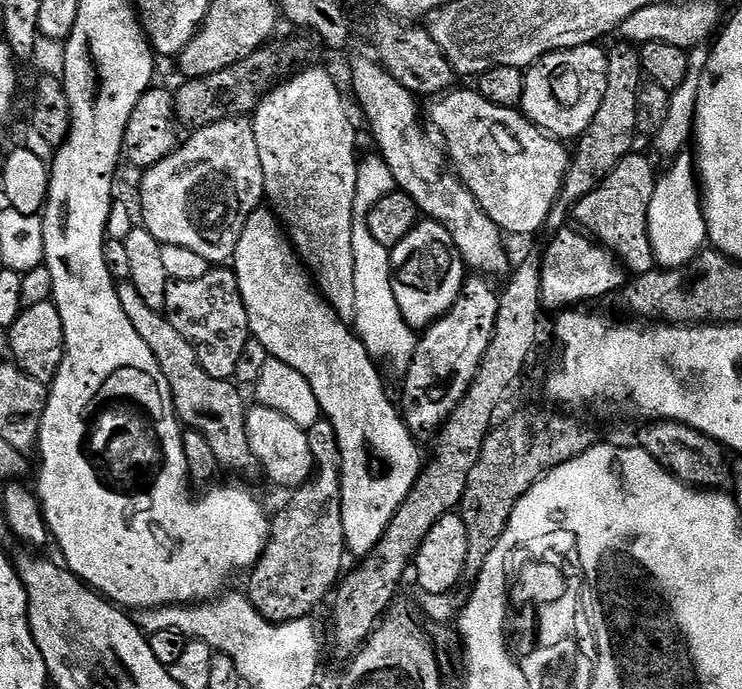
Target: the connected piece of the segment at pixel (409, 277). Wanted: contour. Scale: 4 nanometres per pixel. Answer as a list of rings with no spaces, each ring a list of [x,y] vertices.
[[[424,218],[391,249],[390,255],[394,298],[397,299],[402,318],[409,327],[423,330],[433,324],[439,316],[445,316],[452,303],[460,296],[460,288],[466,279],[466,265],[454,246],[454,238],[450,238],[450,234],[446,234],[446,230],[438,222]]]

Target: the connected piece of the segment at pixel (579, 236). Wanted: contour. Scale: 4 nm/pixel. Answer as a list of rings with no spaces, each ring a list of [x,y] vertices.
[[[565,226],[548,237],[548,245],[540,256],[540,302],[545,309],[564,310],[569,306],[584,306],[587,300],[600,300],[611,292],[619,293],[625,287],[626,272],[620,261],[591,236],[575,227]]]

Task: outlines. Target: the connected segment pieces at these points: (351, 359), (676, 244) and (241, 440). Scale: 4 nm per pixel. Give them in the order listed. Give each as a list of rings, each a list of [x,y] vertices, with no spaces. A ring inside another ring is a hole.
[[[256,209],[247,219],[242,238],[238,238],[234,271],[255,343],[257,340],[271,359],[286,362],[310,382],[323,419],[334,426],[340,451],[344,546],[356,558],[368,556],[420,476],[421,445],[404,425],[393,397],[388,397],[377,361],[320,295],[271,209]]]
[[[685,150],[669,164],[672,165],[665,172],[659,173],[654,198],[650,198],[648,233],[657,265],[661,268],[680,268],[689,264],[709,243],[708,227],[704,221],[704,206],[693,153]]]
[[[124,282],[117,287],[116,293],[122,302],[122,310],[126,310],[126,318],[130,318],[130,326],[138,330],[138,338],[150,346],[150,354],[160,363],[164,381],[170,386],[172,401],[181,425],[194,431],[200,431],[210,444],[214,458],[225,472],[257,471],[258,465],[250,450],[250,442],[246,438],[246,403],[240,397],[232,380],[210,378],[206,370],[198,362],[190,342],[170,326],[163,312],[150,310],[146,302],[142,302],[142,294],[134,290],[131,282]]]

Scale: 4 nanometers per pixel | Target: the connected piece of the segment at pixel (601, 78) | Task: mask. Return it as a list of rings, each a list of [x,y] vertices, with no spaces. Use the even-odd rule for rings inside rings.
[[[596,44],[546,54],[524,72],[519,111],[549,136],[564,142],[575,141],[594,122],[602,96],[606,94],[607,60],[608,52]]]

